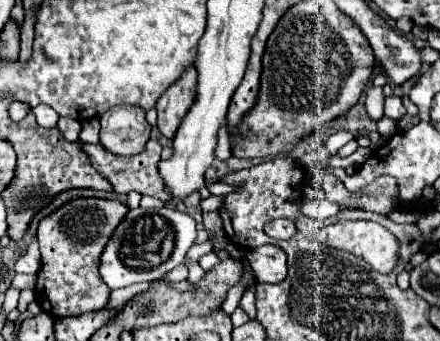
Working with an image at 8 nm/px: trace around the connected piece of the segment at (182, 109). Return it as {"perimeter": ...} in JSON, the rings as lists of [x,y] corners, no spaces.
{"perimeter":[[[186,70],[184,78],[180,84],[168,88],[168,92],[164,92],[156,104],[156,112],[158,112],[158,130],[160,134],[164,134],[166,138],[174,138],[182,118],[188,114],[190,106],[196,100],[196,84],[198,84],[198,74],[196,70]]]}

